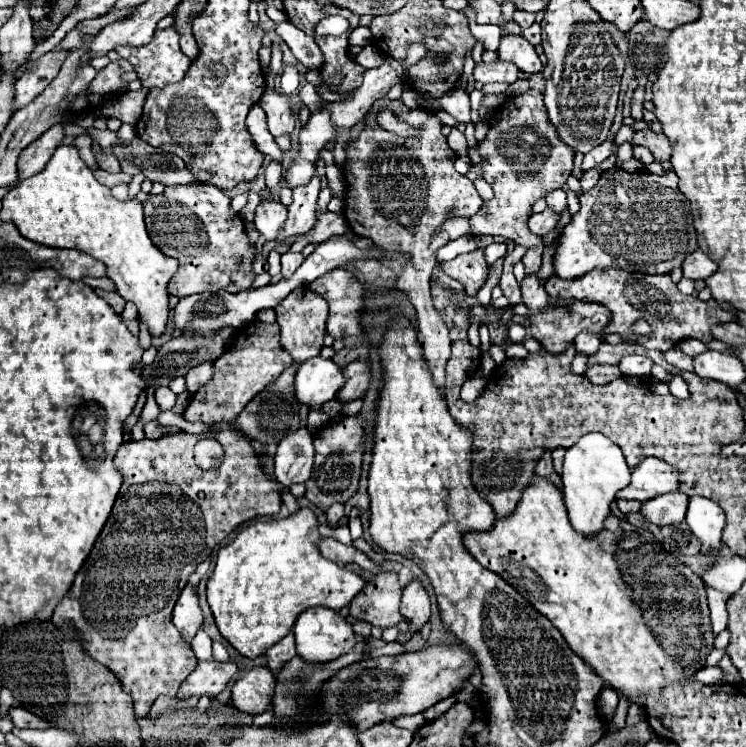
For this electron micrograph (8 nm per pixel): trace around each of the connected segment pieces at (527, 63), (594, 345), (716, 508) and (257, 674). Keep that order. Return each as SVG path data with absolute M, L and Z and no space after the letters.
M504 35L498 47L498 59L514 63L526 75L542 71L542 63L534 47L520 35Z
M580 333L576 339L574 339L574 347L576 347L576 353L582 353L582 355L594 355L598 349L600 349L600 337L594 337L594 333Z
M690 497L686 523L700 541L700 555L706 557L708 565L714 563L716 555L712 551L720 551L724 547L722 543L724 511L720 509L720 505L706 497Z
M268 667L246 671L232 687L232 705L244 713L264 713L274 695L274 675Z

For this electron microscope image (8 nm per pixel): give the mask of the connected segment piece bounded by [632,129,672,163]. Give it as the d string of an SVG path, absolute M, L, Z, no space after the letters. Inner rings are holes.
M650 129L646 131L638 131L632 139L634 145L644 145L652 151L654 159L660 161L660 163L668 163L670 161L670 155L672 155L672 147L670 147L670 141L660 133L654 133Z

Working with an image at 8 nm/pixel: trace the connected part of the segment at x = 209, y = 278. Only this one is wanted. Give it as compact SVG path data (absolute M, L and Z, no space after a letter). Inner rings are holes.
M176 185L166 187L162 195L148 195L144 201L144 219L152 243L162 253L174 253L180 267L168 283L168 293L188 297L204 291L242 291L252 285L252 261L256 249L250 245L244 219L232 211L230 197L214 185ZM176 253L190 253L178 257Z

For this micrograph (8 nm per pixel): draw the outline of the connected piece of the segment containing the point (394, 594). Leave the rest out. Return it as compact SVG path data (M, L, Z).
M382 571L366 581L366 587L352 599L350 615L384 629L406 621L400 615L400 601L402 585L398 583L398 575Z

